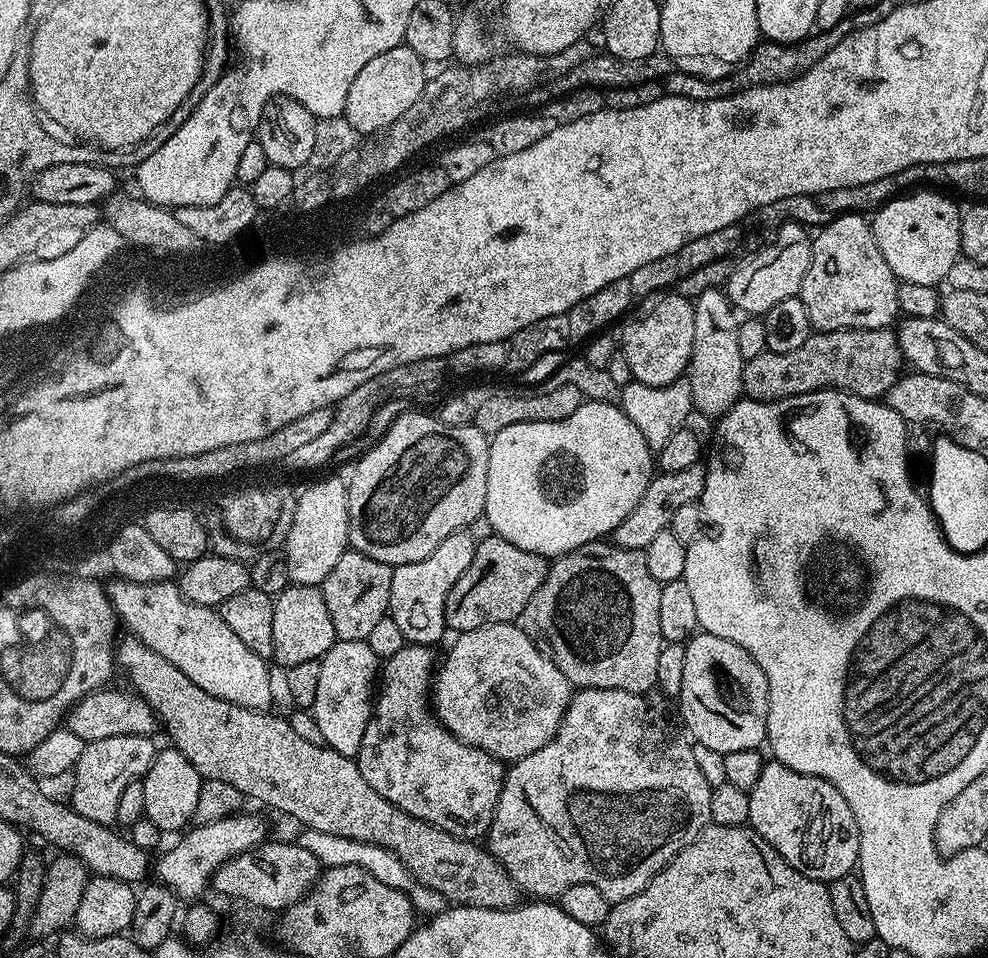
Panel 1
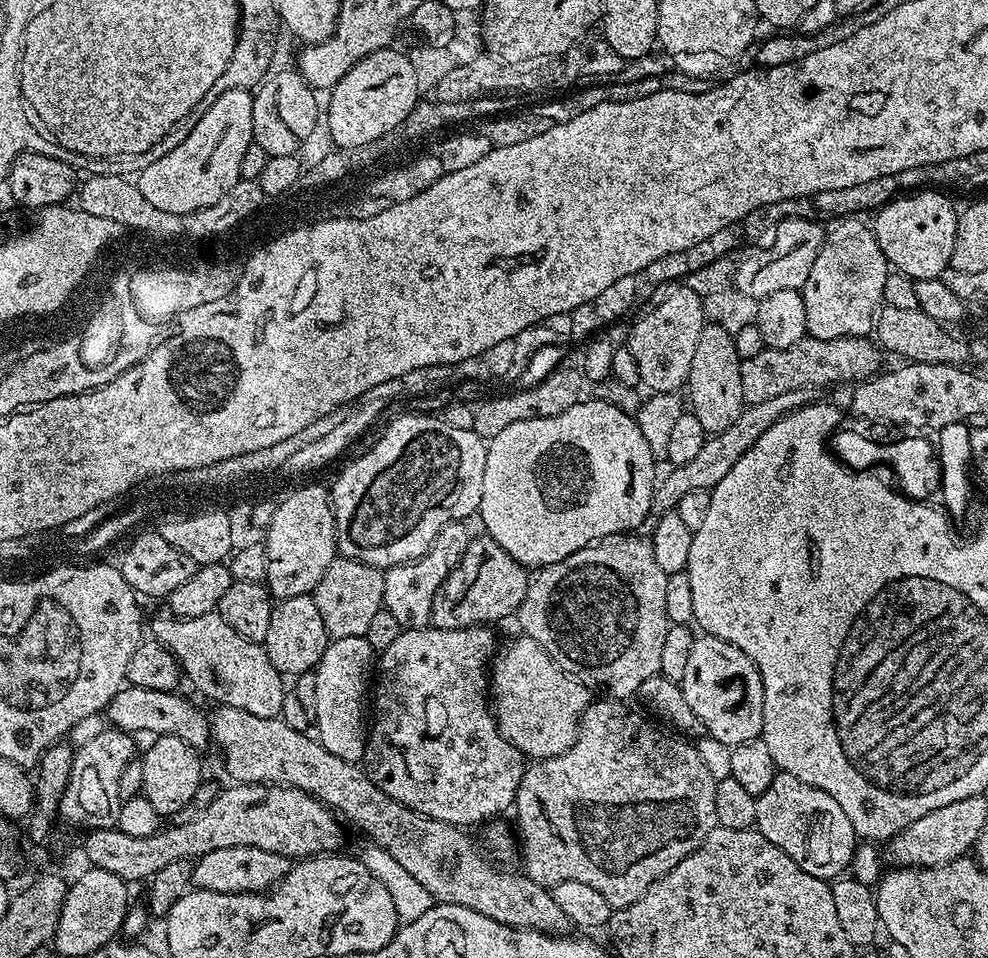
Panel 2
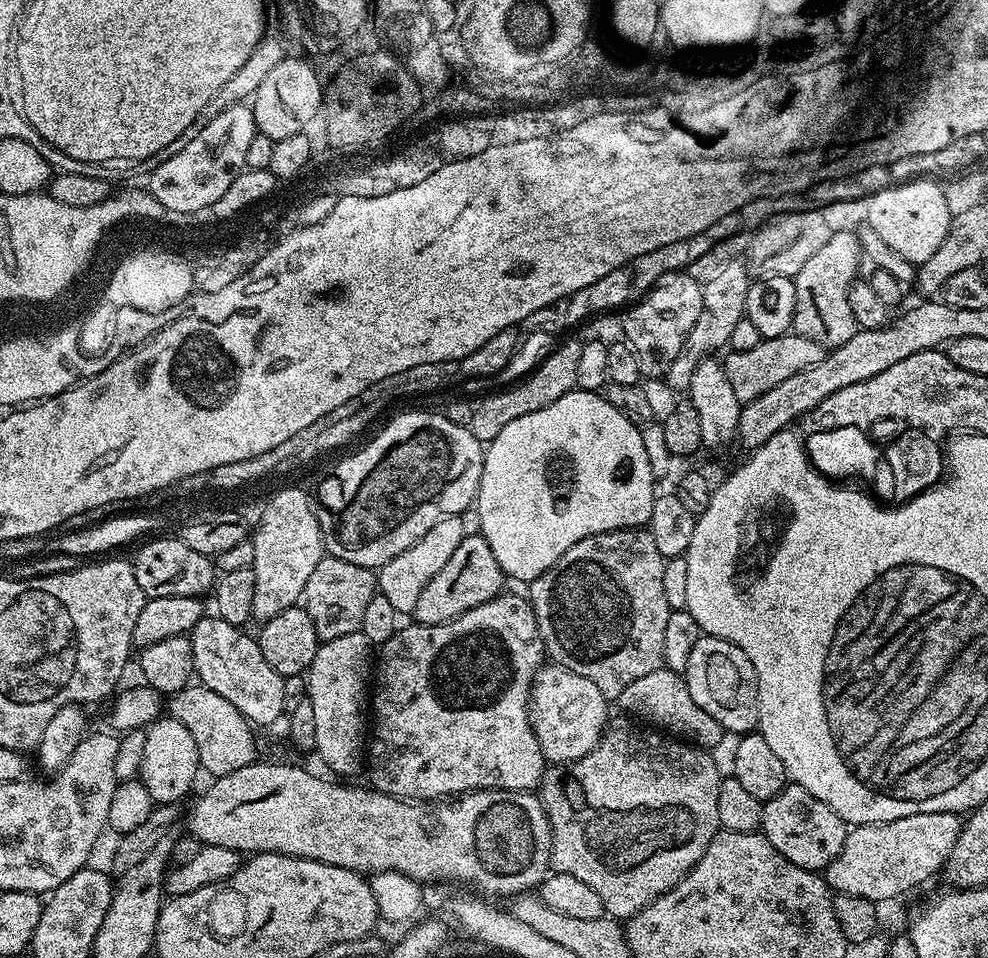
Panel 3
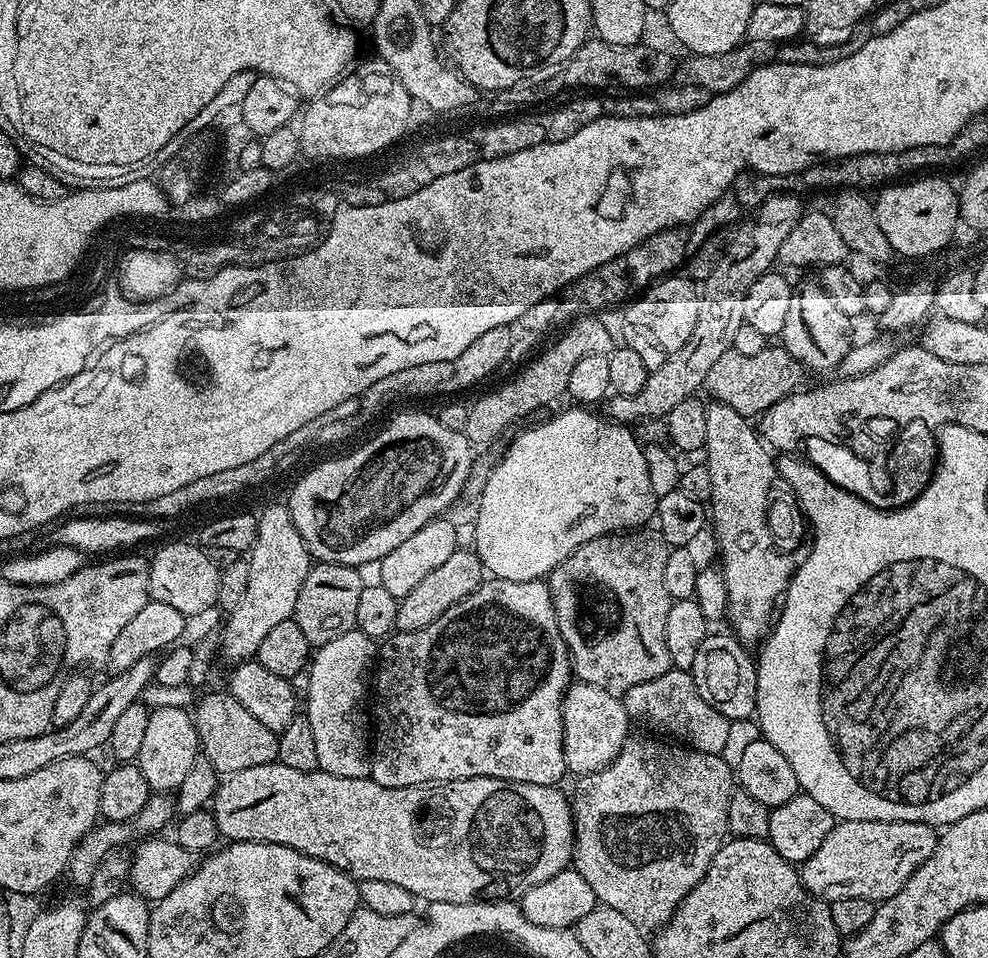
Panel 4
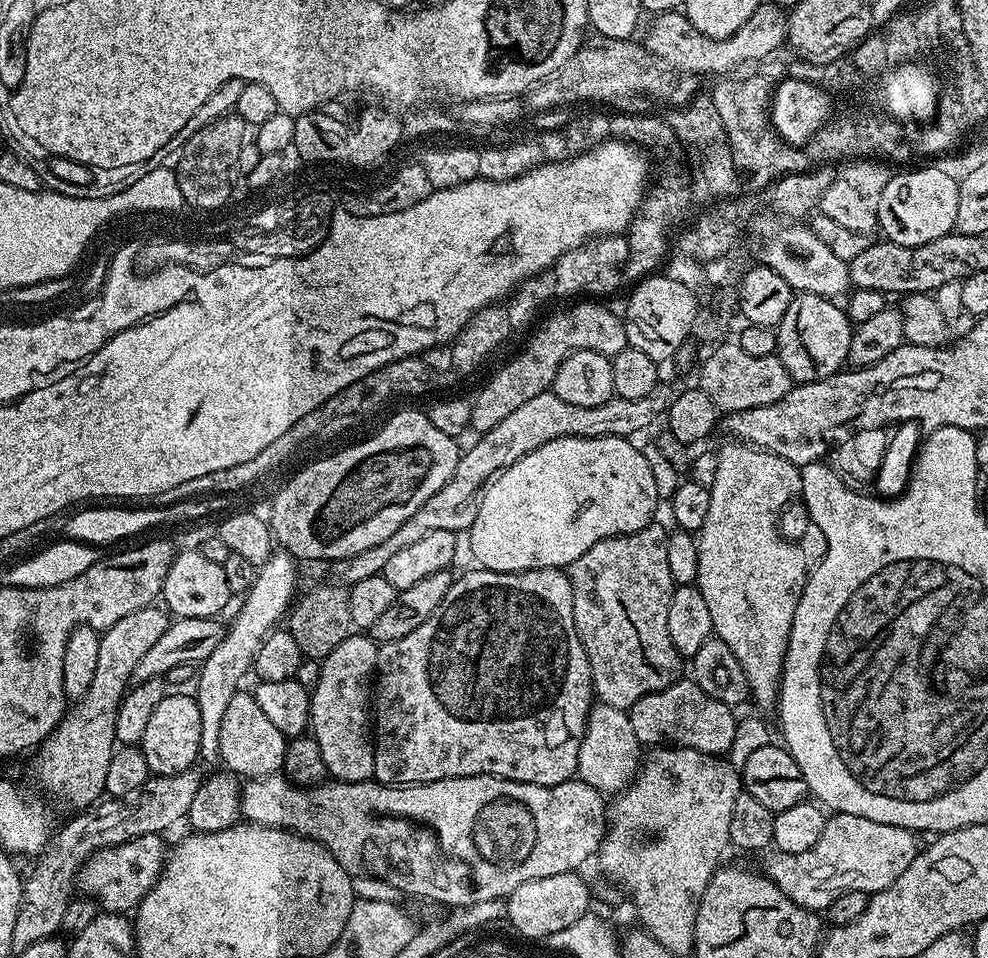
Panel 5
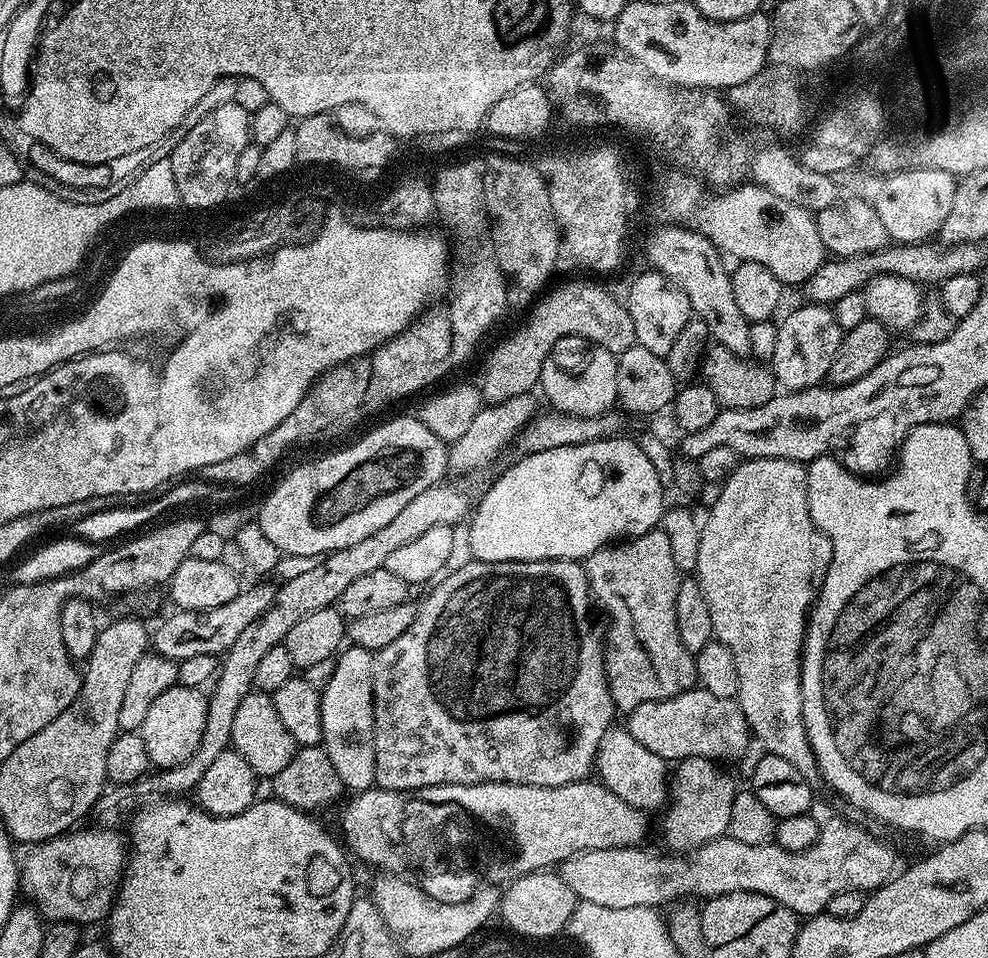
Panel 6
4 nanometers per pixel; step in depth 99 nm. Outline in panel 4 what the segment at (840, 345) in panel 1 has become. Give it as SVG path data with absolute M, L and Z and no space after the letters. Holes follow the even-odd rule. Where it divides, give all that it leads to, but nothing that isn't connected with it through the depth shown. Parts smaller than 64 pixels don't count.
M770 346L766 350L761 350L758 354L753 355L730 351L722 354L722 358L718 358L718 362L714 362L710 374L706 374L706 392L712 395L711 399L715 403L730 406L730 410L738 410L738 414L743 416L758 418L770 406L774 406L774 402L791 396L793 392L797 391L801 387L800 379L804 375L806 375L804 365L799 364L782 346Z

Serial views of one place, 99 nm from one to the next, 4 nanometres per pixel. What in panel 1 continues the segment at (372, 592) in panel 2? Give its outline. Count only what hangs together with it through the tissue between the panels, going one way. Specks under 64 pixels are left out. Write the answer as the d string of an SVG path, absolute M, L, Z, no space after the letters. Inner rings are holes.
M355 550L346 551L338 558L322 585L326 610L330 610L330 622L334 622L337 640L367 640L370 629L383 616L389 615L392 570L393 565L383 564Z

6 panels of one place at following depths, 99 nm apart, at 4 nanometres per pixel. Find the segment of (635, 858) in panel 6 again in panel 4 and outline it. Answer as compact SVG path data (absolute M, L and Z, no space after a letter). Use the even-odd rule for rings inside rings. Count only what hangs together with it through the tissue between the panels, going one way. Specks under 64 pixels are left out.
M842 820L833 823L822 846L799 865L804 889L817 900L866 898L879 902L894 898L902 886L934 854L938 832L933 825L897 820Z

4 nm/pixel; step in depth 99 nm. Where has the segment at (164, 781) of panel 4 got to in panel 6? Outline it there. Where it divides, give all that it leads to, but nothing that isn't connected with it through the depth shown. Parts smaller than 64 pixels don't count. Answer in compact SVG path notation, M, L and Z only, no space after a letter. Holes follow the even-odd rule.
M179 683L166 690L166 694L161 694L150 705L146 722L142 722L138 731L146 742L148 763L153 769L163 770L178 766L186 762L186 758L190 758L194 750L198 750L198 742L202 742L202 730L206 726L207 709L208 696L199 687L191 688Z

